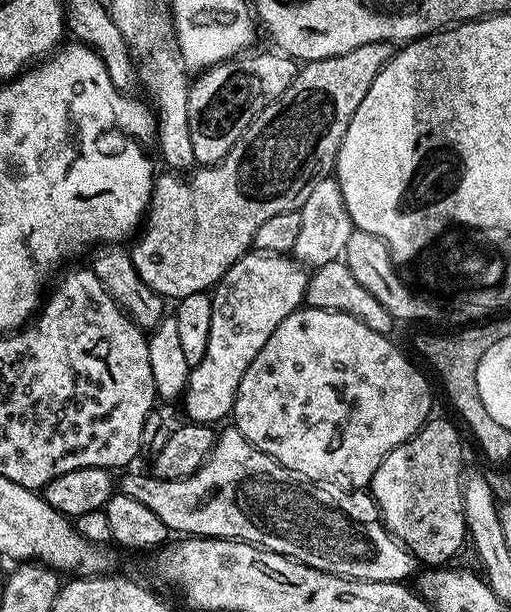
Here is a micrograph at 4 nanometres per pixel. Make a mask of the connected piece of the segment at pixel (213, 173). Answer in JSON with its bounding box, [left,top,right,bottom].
[129,41,392,299]

